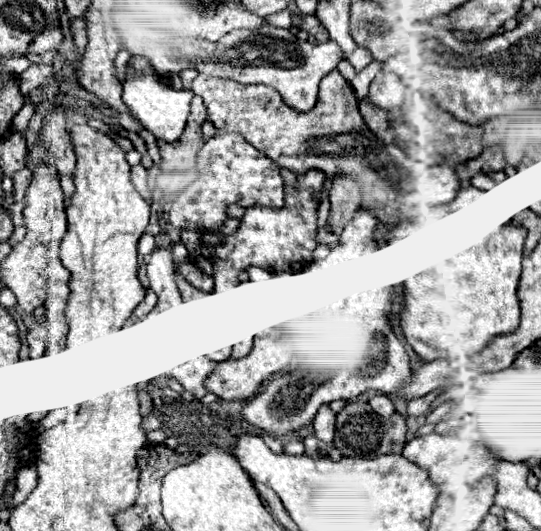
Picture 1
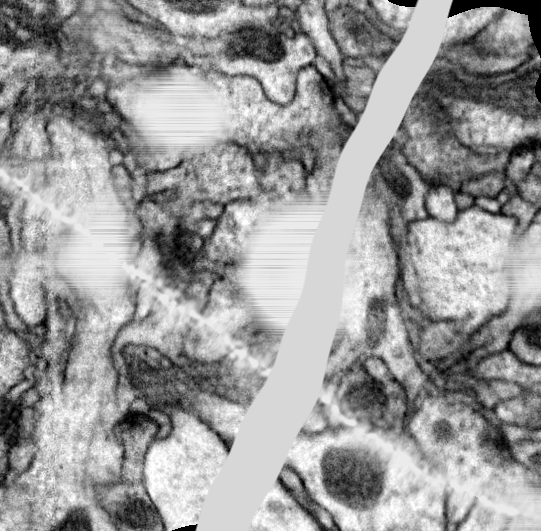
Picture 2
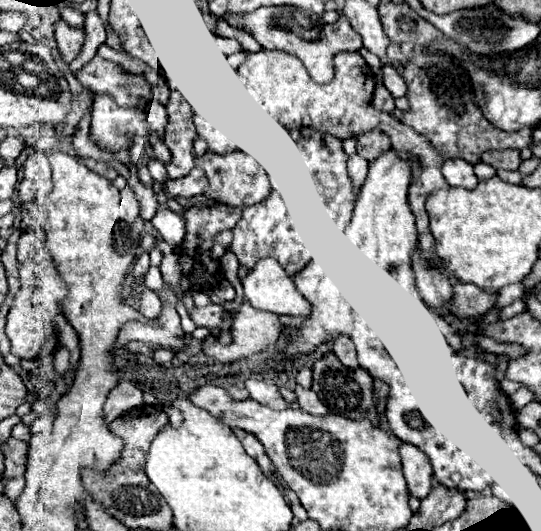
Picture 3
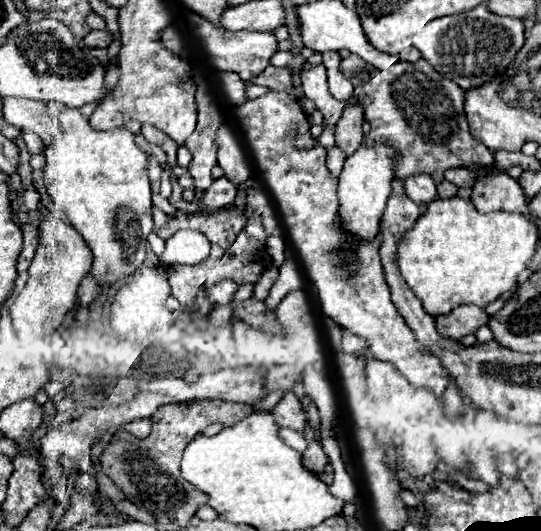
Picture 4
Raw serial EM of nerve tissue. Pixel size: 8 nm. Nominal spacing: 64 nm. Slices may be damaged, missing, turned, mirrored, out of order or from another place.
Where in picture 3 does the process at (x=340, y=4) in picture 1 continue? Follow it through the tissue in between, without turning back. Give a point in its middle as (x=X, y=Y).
(x=364, y=18)

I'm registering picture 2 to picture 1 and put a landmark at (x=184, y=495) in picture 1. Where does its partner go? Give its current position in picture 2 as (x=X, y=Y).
(x=167, y=471)

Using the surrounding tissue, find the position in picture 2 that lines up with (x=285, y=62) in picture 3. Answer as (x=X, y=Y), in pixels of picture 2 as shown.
(x=245, y=85)

